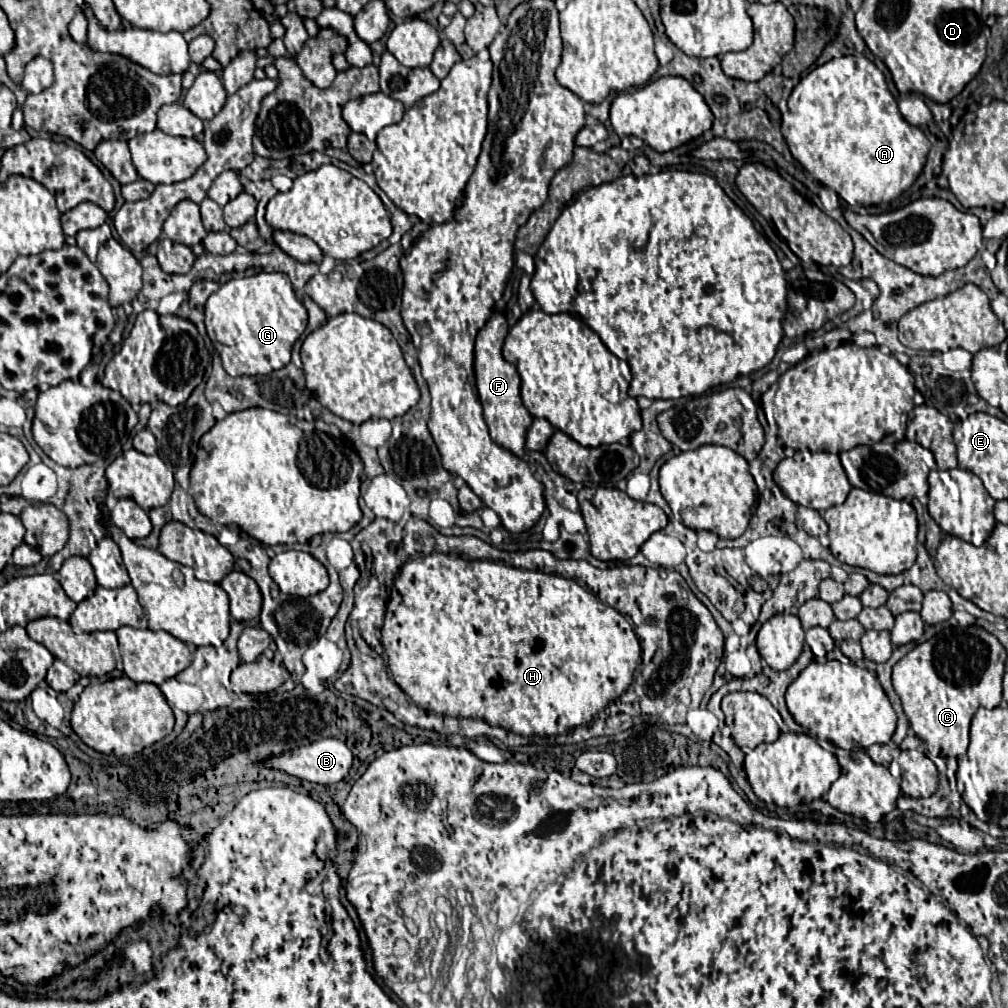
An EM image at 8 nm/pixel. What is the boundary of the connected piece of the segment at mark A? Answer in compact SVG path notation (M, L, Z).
M841 56L841 58L833 58L821 66L817 66L813 72L809 72L791 92L787 100L788 110L782 113L781 116L781 132L793 158L797 162L801 162L801 166L815 178L819 180L823 186L835 190L849 206L873 206L873 204L881 204L881 202L891 202L893 198L897 198L903 190L907 190L915 180L917 176L921 174L923 166L925 166L925 160L927 160L927 152L929 152L929 140L927 136L917 128L917 126L911 126L909 122L905 122L905 118L901 116L899 108L897 108L897 102L895 98L891 96L891 92L887 90L887 84L885 84L885 78L883 74L879 72L879 68L867 60L867 58L857 58L857 56Z

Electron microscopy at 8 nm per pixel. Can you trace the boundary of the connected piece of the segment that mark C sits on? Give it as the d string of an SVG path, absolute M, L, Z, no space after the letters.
M955 626L917 644L893 666L893 688L901 698L913 732L925 742L931 760L939 762L967 752L969 722L977 708L1001 704L1005 658L1007 654L993 634L979 626Z

